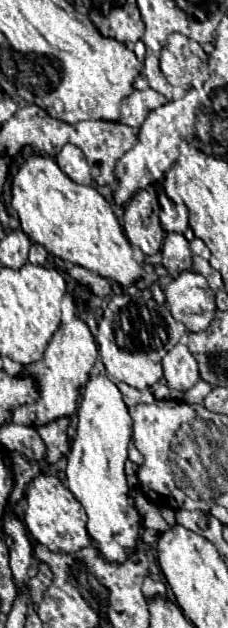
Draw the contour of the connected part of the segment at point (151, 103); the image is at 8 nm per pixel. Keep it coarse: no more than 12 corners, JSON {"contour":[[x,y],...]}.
{"contour":[[152,88],[132,90],[120,104],[120,122],[140,128],[166,98]]}

